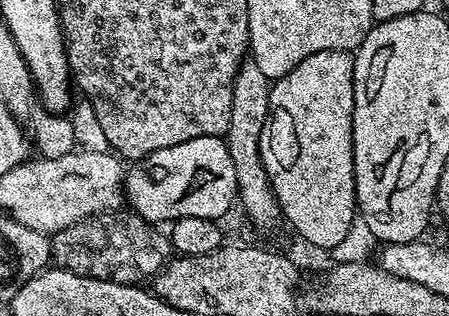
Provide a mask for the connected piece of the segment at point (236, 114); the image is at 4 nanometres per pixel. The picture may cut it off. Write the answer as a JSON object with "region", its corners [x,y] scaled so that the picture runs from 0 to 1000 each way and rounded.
{"region":[[[546,187],[535,203],[535,222],[517,266],[512,402],[503,424],[512,503],[521,503],[532,658],[543,658],[561,684],[563,706],[579,725],[606,725],[628,699],[624,646],[610,617],[601,554],[592,554],[592,528],[584,516],[579,487],[579,430],[588,411],[588,392],[597,386],[606,275],[608,259],[592,237],[584,237],[575,199]]]}

